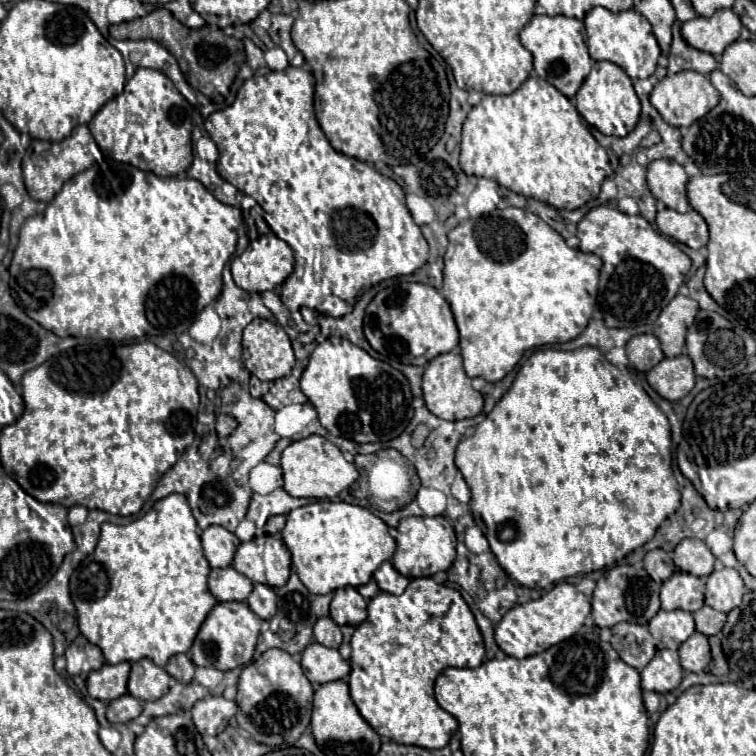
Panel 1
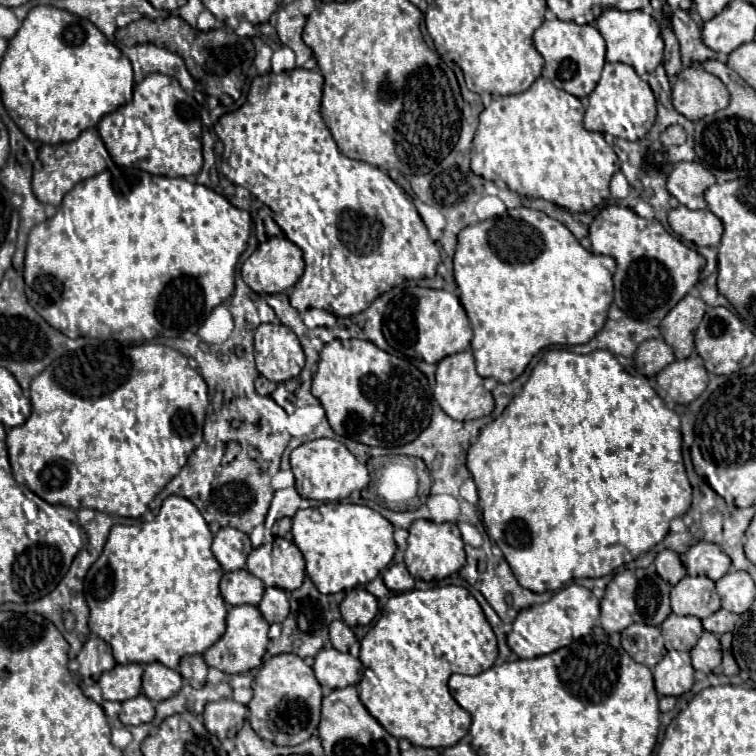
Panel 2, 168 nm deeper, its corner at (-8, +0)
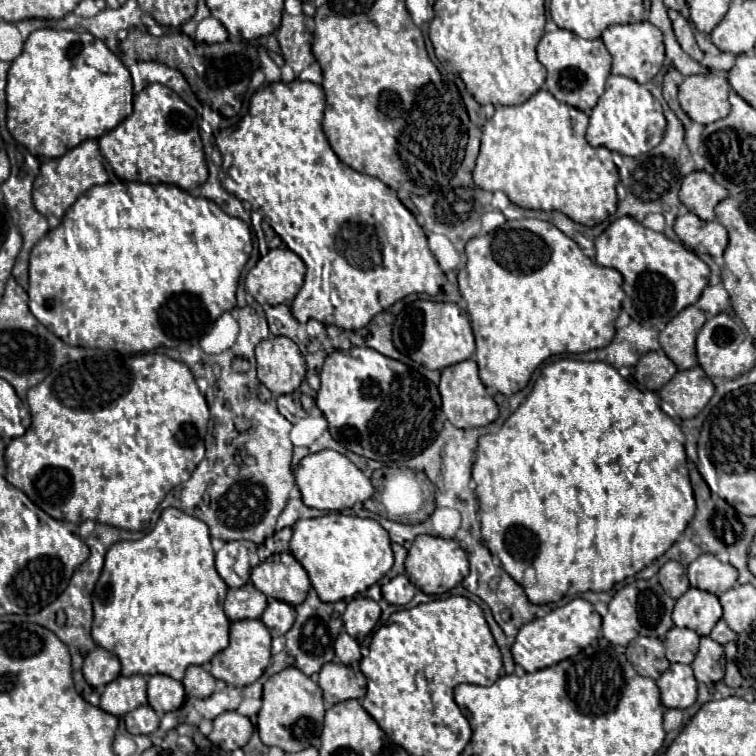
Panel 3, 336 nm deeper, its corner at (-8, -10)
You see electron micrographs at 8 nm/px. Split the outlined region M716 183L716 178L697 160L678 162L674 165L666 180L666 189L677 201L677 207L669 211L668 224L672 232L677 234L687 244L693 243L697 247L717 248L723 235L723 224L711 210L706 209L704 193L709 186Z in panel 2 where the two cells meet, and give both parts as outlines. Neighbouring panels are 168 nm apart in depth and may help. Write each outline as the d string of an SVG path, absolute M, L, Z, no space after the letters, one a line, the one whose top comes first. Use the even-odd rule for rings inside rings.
M697 160L678 162L674 165L671 173L668 174L666 180L666 189L671 196L677 201L678 205L685 206L689 210L706 209L707 204L704 200L704 193L709 186L716 183L716 178L703 167Z
M682 205L668 212L672 232L687 244L717 248L723 235L723 224L709 209L689 210Z

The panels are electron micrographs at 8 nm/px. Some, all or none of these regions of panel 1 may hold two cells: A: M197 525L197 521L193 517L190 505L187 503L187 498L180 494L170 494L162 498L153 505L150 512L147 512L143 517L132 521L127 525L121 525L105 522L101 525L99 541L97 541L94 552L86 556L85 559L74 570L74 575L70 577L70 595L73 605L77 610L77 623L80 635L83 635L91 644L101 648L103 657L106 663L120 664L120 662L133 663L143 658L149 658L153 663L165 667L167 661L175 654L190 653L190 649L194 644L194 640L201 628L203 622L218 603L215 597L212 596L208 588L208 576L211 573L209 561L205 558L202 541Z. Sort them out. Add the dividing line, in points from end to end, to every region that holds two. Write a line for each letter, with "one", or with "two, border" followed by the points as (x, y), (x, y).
A: one

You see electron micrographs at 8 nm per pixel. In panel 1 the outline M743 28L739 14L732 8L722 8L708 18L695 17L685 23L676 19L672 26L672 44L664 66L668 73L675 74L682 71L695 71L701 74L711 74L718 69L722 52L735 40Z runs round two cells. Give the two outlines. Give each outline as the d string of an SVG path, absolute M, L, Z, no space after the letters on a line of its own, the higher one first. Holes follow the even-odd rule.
M722 8L708 18L695 17L682 23L681 33L689 45L720 58L743 28L739 14L732 8Z
M676 19L672 26L672 44L664 66L668 73L675 74L682 71L695 71L701 74L711 74L718 69L719 58L708 52L693 48L683 39L681 33L682 22Z

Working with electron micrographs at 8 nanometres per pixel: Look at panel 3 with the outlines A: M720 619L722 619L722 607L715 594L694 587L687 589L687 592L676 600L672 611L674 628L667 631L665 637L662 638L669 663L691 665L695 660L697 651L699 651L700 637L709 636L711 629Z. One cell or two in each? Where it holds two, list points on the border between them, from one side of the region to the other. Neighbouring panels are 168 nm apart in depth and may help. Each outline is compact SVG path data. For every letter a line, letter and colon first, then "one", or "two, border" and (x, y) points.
A: two, border (674, 626), (690, 628), (699, 637)

